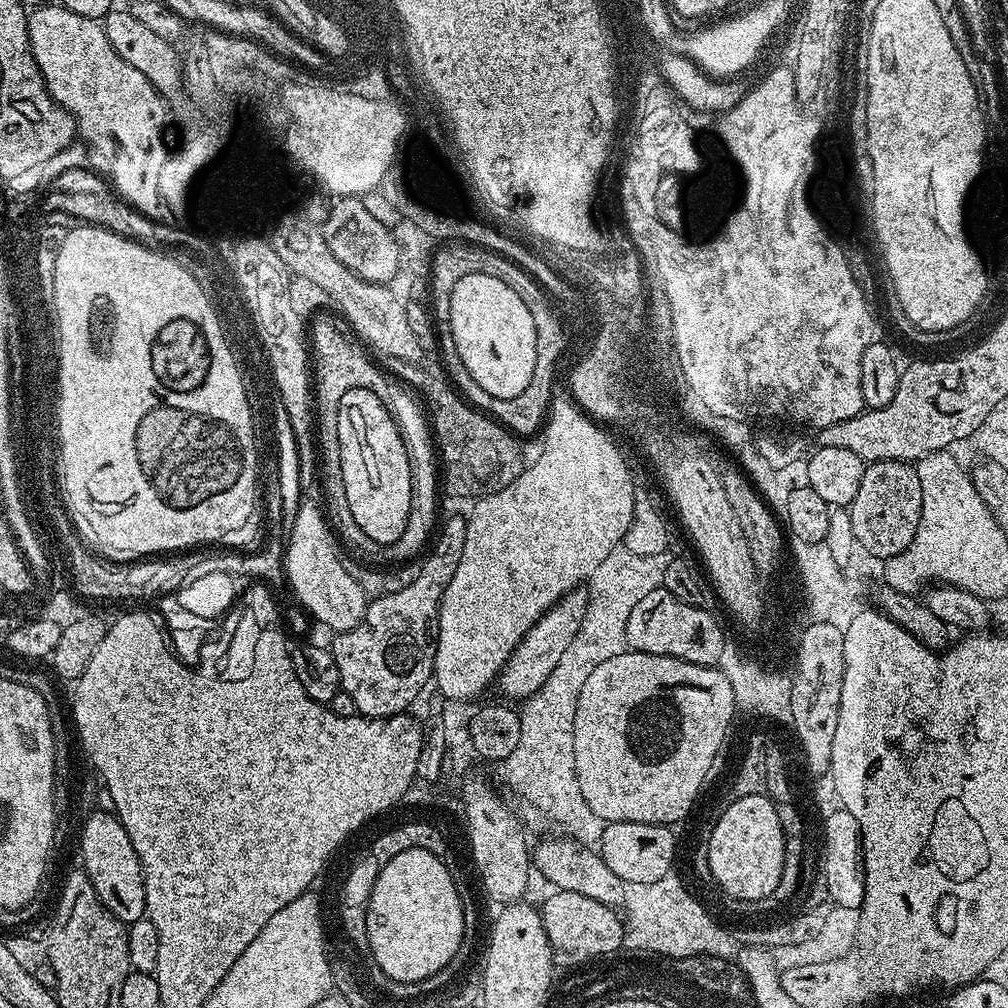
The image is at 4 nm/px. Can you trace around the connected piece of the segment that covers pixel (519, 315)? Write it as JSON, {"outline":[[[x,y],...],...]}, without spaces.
{"outline":[[[484,273],[458,280],[446,311],[452,327],[450,344],[462,358],[470,378],[494,398],[514,398],[530,386],[534,374],[536,332],[526,304],[499,278]]]}

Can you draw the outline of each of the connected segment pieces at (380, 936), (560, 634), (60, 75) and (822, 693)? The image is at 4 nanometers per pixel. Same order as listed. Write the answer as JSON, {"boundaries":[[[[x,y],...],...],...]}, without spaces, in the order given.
{"boundaries":[[[[402,850],[402,854],[386,862],[382,874],[378,874],[378,882],[374,882],[366,913],[367,944],[376,965],[398,982],[418,983],[430,979],[450,962],[462,942],[464,922],[463,904],[459,900],[461,889],[452,881],[444,863],[441,857],[430,854],[430,850]]],[[[581,586],[574,591],[566,593],[559,602],[551,608],[528,633],[518,642],[518,646],[510,654],[510,658],[504,663],[498,677],[498,688],[501,688],[508,696],[521,701],[535,694],[538,686],[550,678],[554,666],[562,658],[562,653],[574,642],[574,634],[578,634],[578,626],[582,624],[582,618],[586,614],[586,602],[588,601],[587,587]]],[[[48,2],[31,9],[28,36],[44,82],[57,104],[72,113],[81,125],[93,124],[99,135],[112,132],[112,140],[119,136],[116,144],[124,152],[132,152],[132,164],[136,164],[136,168],[140,168],[140,164],[148,164],[148,168],[164,164],[160,132],[170,126],[169,101],[160,95],[142,70],[130,66],[130,62],[110,46],[101,21],[82,18],[82,14],[66,10],[59,2]]],[[[823,620],[808,625],[800,652],[800,667],[792,708],[795,708],[796,725],[804,739],[804,751],[808,752],[809,764],[819,771],[825,766],[832,767],[832,751],[834,750],[834,733],[838,731],[838,710],[842,702],[842,678],[846,670],[844,657],[844,630],[830,626]]]]}

